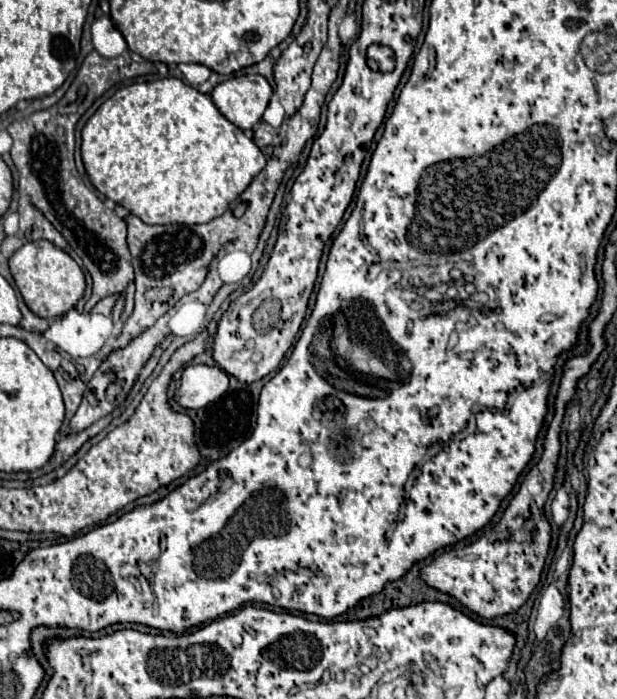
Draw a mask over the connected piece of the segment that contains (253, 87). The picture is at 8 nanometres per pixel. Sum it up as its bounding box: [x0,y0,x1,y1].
[211,75,273,129]

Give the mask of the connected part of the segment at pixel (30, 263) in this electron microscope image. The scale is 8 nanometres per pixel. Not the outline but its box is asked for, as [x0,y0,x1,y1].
[9,239,85,319]

